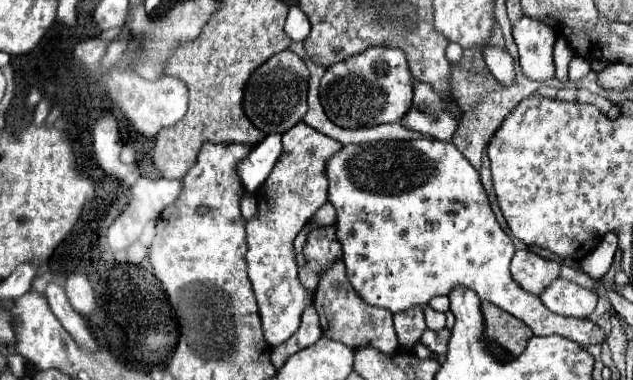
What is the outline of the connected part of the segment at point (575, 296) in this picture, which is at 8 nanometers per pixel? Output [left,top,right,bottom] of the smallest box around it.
[541,277,597,319]

